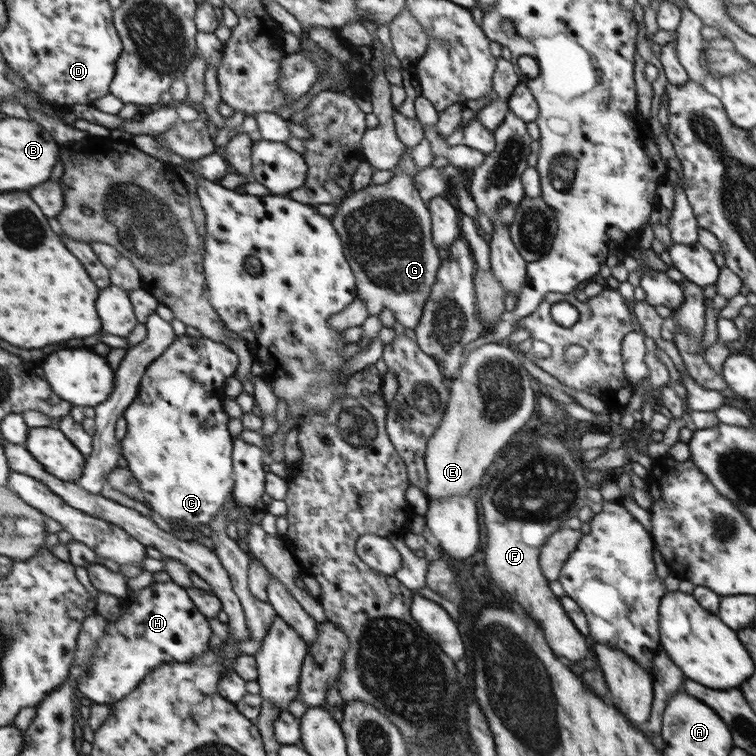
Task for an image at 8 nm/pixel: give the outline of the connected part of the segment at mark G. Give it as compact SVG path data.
M403 146L393 169L397 171L389 181L350 192L328 220L343 242L345 260L355 274L356 297L365 305L367 314L373 316L382 308L389 308L397 323L413 330L430 298L440 266L429 234L430 212L415 192L413 176L398 168L406 152L407 147Z

